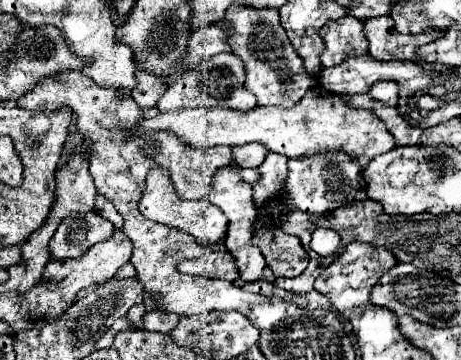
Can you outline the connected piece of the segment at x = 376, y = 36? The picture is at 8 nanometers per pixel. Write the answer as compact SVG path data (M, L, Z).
M391 17L365 19L363 33L369 41L369 55L377 61L415 61L421 63L417 55L419 45L427 45L445 35L445 29L429 29L419 35L401 35L395 31Z

